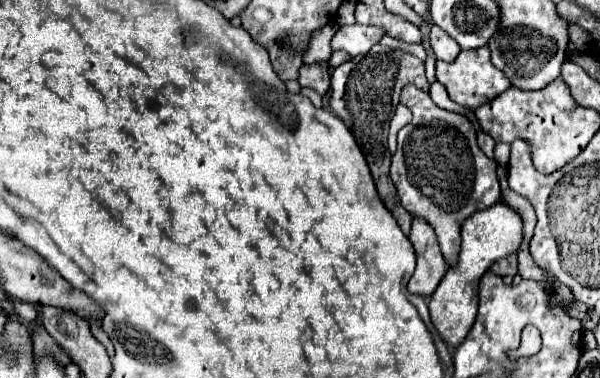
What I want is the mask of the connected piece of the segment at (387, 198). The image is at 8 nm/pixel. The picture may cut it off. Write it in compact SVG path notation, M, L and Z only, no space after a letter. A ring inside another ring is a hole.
M379 43L373 45L371 51L367 51L365 55L357 55L355 59L339 65L331 73L331 109L353 133L357 145L361 147L361 151L369 163L379 197L383 199L385 207L393 213L393 217L397 219L397 223L405 235L409 235L413 217L405 211L405 207L401 207L401 203L397 199L397 191L393 187L393 181L389 179L391 153L387 149L387 131L389 131L389 121L395 115L395 109L399 105L401 89L407 83L415 83L419 89L429 89L423 61L407 51L391 49L391 47L385 47Z

